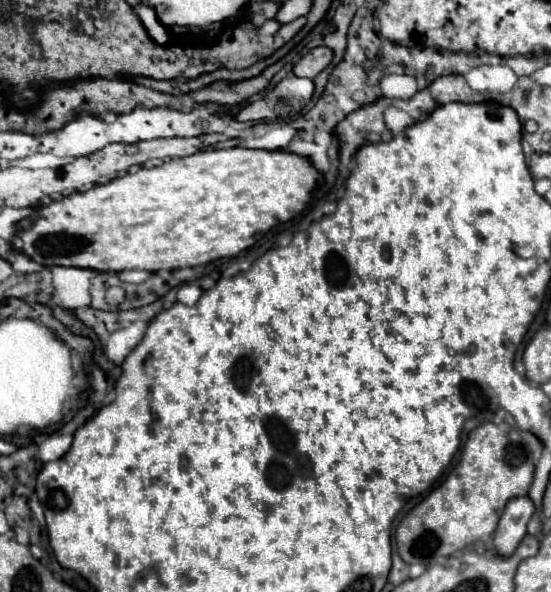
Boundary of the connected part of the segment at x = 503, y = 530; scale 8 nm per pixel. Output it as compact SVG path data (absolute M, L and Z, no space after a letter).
M516 497L508 501L492 541L492 549L498 551L498 555L506 557L516 551L518 543L526 535L526 523L530 521L532 513L534 513L534 505L528 497Z

